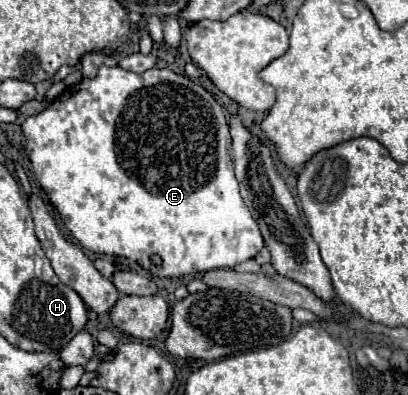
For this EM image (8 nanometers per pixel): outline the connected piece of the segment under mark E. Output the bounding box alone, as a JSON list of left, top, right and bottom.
[22,65,264,277]

